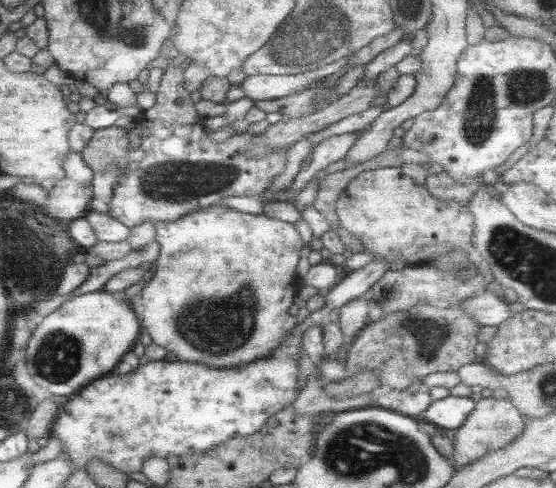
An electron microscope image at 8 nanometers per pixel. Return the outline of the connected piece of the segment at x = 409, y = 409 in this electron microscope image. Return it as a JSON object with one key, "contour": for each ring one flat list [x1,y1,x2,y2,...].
{"contour":[[409,389,399,391,376,390,372,392,371,399,373,403,377,403,377,407,385,407,385,410,417,419,420,419,432,401,425,390,422,392,409,392]]}

